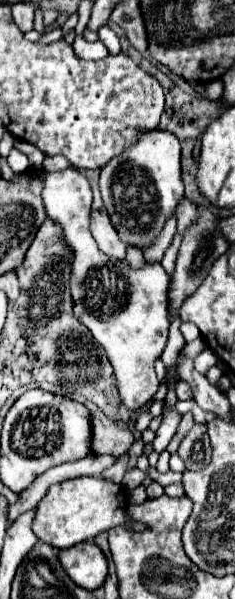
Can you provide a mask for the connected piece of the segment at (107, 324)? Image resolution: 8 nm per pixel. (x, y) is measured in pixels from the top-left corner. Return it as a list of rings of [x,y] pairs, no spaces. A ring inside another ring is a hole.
[[[16,143],[22,153],[30,157],[30,167],[36,167],[42,173],[44,189],[42,199],[50,219],[62,225],[64,237],[74,251],[72,263],[72,297],[74,297],[74,315],[90,329],[94,339],[104,347],[108,361],[114,369],[118,395],[122,403],[134,411],[148,403],[160,387],[160,381],[154,371],[154,361],[162,355],[166,339],[168,339],[168,275],[162,265],[146,265],[144,269],[130,269],[126,263],[120,263],[112,257],[106,257],[96,241],[90,235],[90,203],[92,191],[86,177],[70,167],[64,171],[48,173],[42,169],[42,161],[32,161],[32,155],[44,157],[40,151],[30,143]]]

